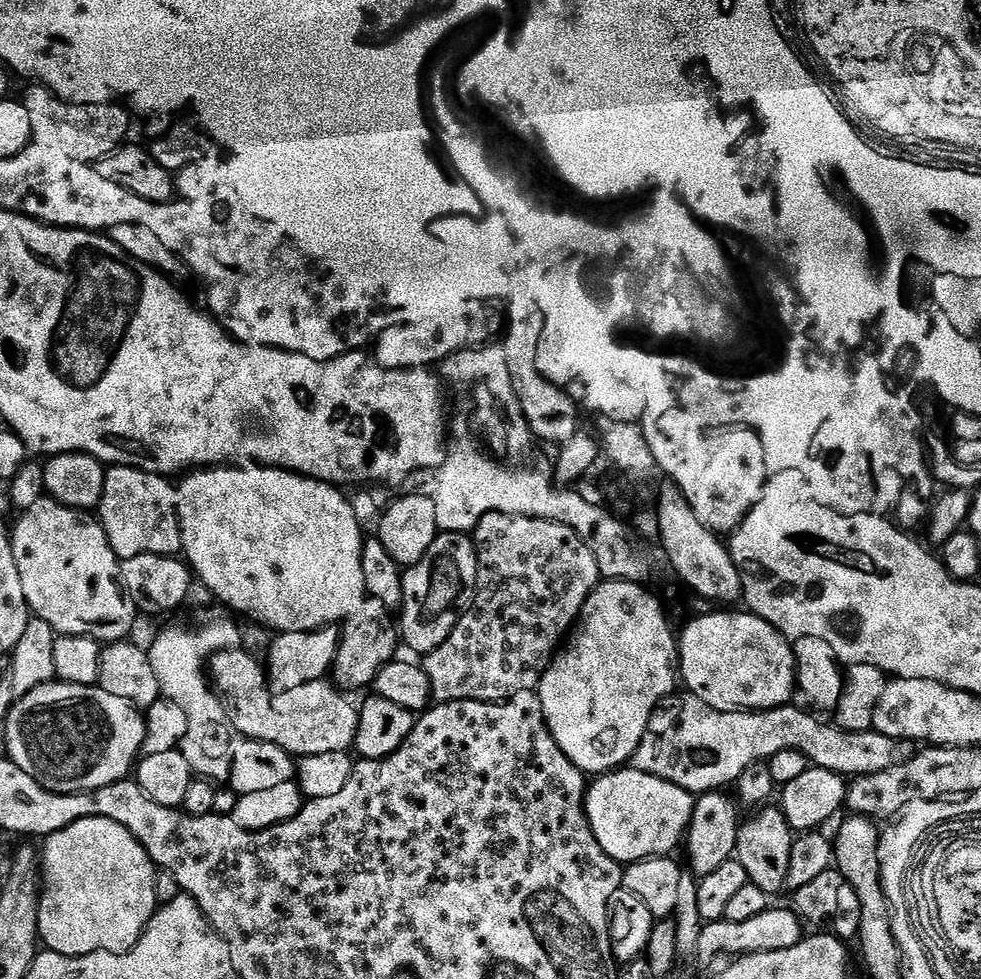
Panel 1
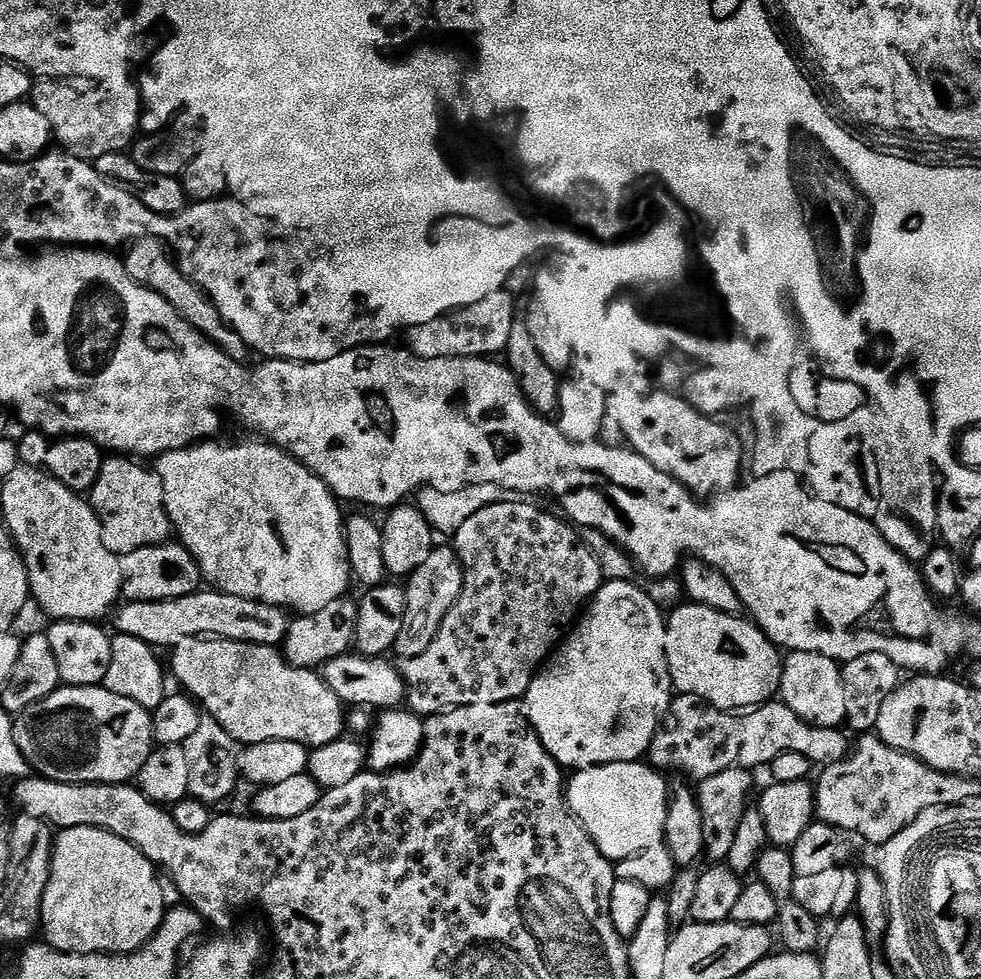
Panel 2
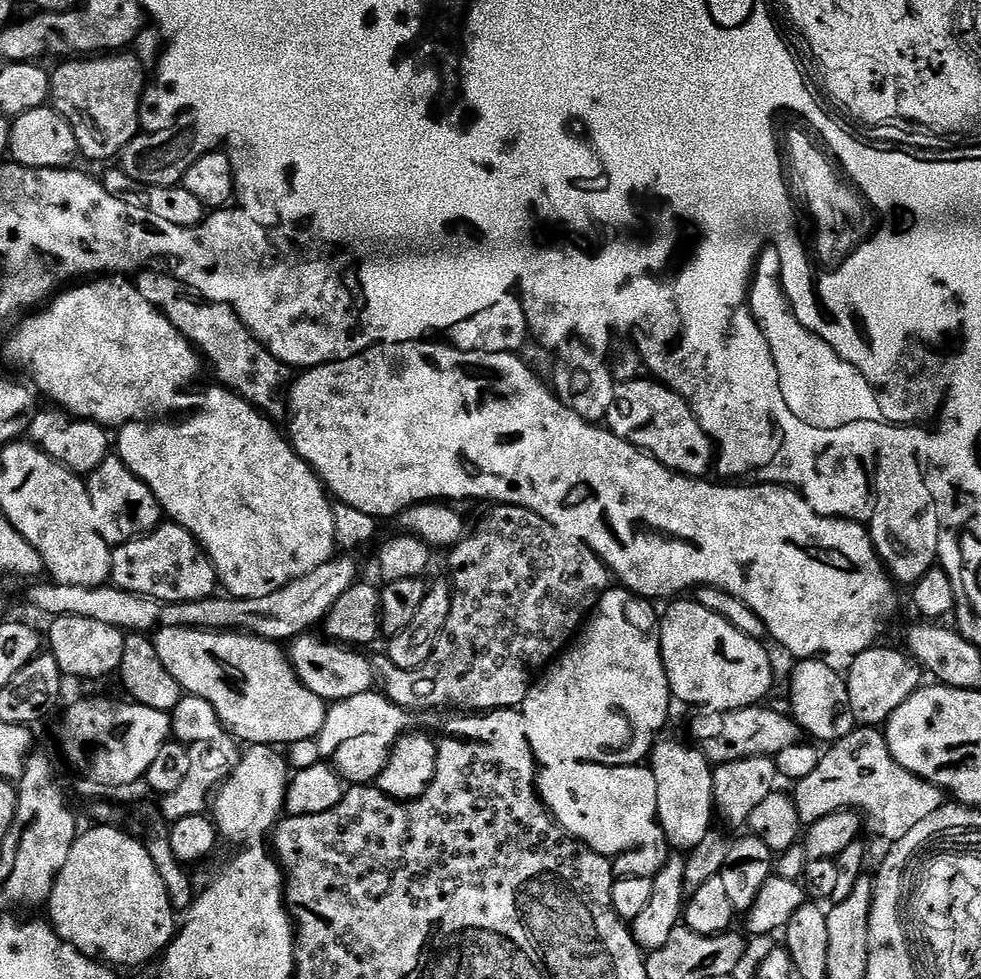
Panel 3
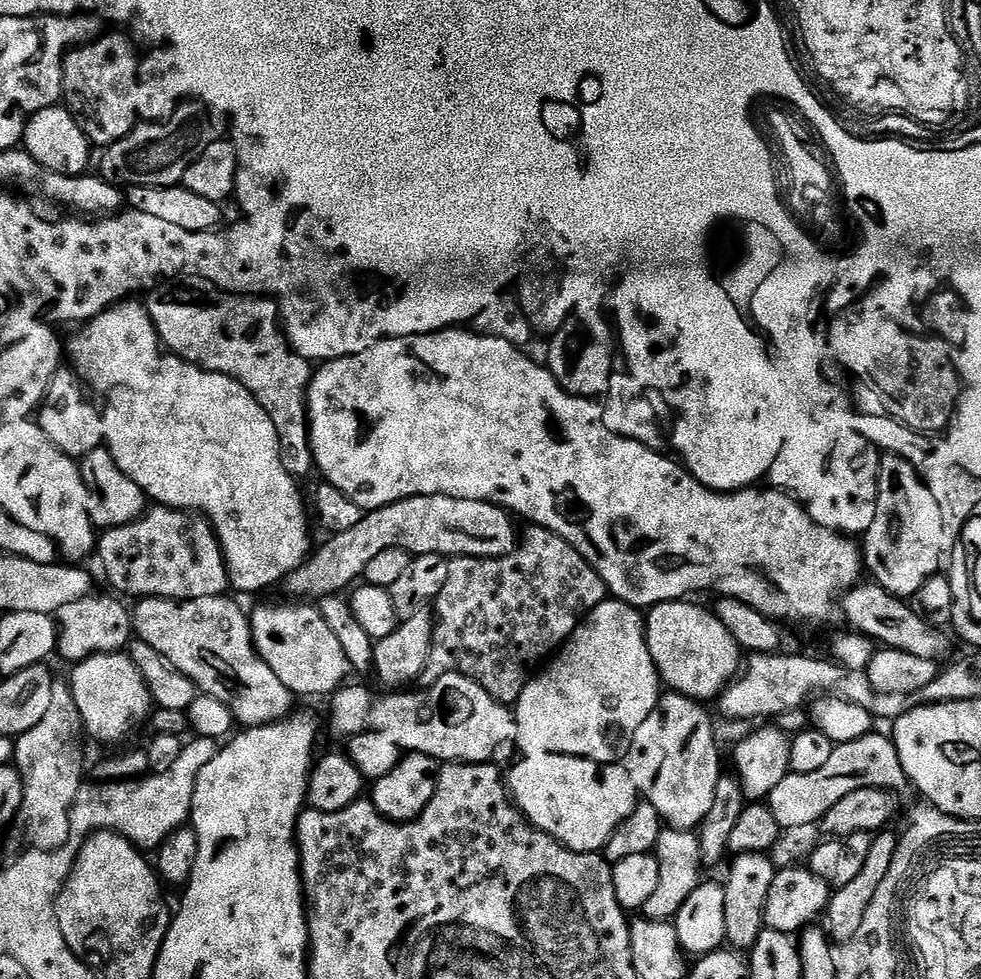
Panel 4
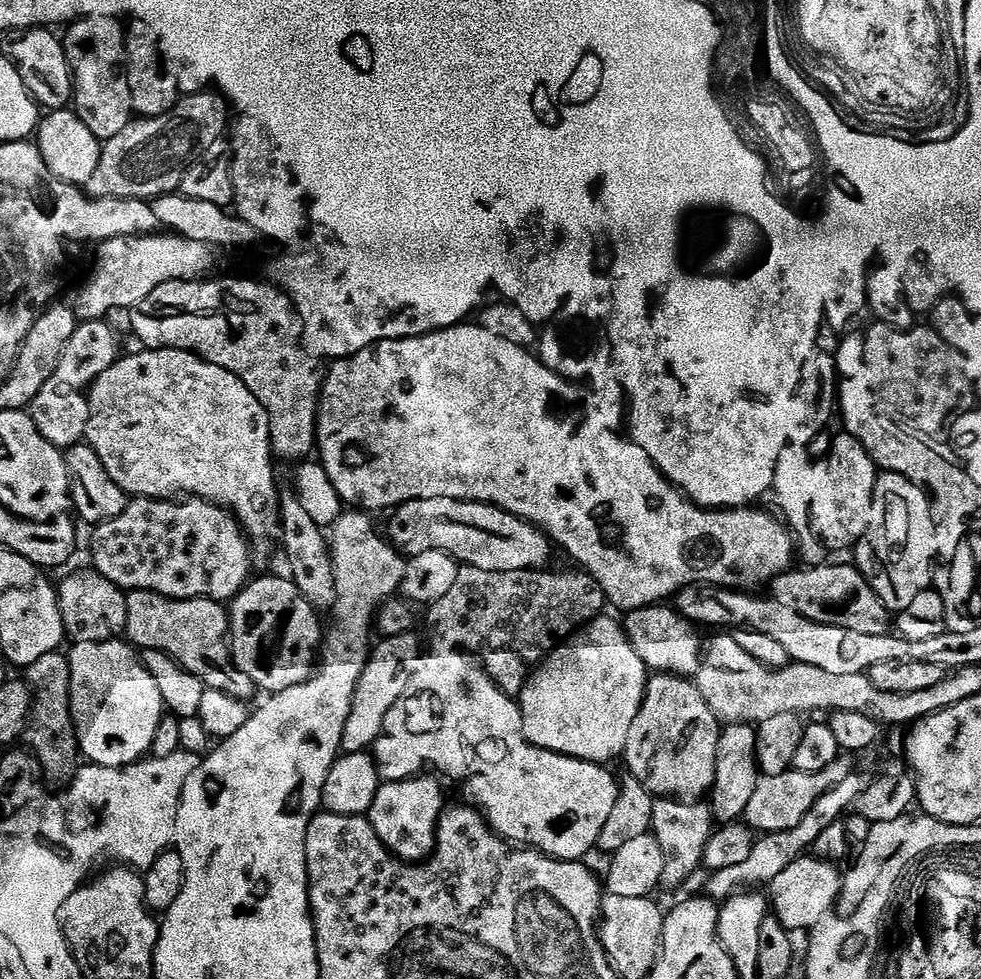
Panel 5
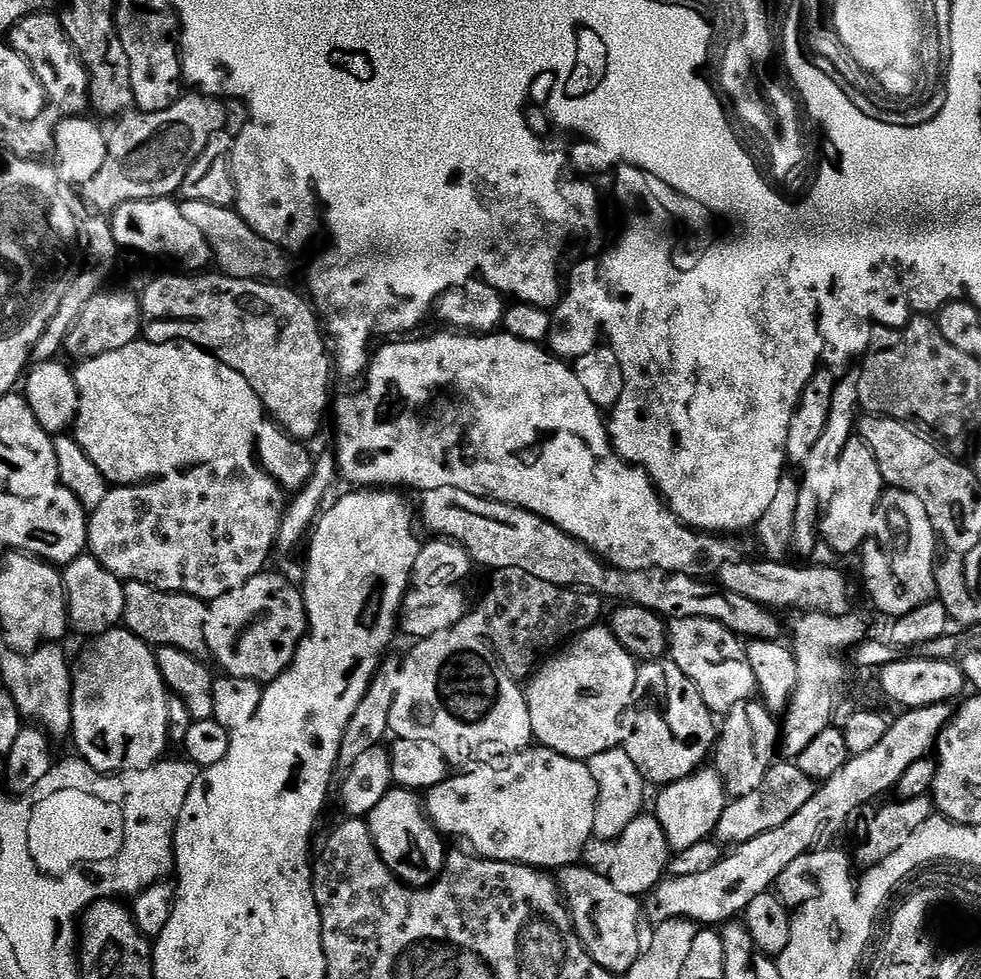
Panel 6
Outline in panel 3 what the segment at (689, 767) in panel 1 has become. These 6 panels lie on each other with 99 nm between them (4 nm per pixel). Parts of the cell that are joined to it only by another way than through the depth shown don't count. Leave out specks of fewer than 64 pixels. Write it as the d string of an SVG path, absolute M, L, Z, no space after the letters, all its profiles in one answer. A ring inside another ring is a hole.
M765 706L739 708L733 712L717 713L708 710L692 724L692 732L704 740L702 751L713 765L734 762L751 756L771 756L775 758L786 746L801 743L802 729L791 715L775 712Z

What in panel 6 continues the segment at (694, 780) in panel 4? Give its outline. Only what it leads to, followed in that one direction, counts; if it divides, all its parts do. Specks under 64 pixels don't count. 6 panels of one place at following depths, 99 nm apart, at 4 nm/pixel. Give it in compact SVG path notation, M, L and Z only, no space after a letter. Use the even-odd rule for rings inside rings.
M652 658L637 667L634 691L620 719L621 747L647 783L663 786L695 772L715 749L718 724L698 688L671 658Z

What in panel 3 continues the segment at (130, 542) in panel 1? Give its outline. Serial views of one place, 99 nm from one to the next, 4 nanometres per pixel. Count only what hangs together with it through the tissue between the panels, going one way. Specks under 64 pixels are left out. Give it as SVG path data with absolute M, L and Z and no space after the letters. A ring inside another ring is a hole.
M110 454L100 466L87 477L90 506L94 506L94 522L98 534L110 546L125 544L134 538L153 532L162 523L158 498L121 462L119 455Z

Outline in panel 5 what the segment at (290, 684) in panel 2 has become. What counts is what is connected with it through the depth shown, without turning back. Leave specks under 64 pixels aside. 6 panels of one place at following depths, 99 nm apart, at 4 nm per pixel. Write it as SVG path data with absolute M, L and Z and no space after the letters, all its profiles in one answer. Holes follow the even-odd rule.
M153 592L127 593L126 636L137 649L162 650L175 658L187 672L194 674L205 688L222 690L248 702L258 692L257 686L232 663L232 650L226 643L228 613L223 603L214 600L170 600Z

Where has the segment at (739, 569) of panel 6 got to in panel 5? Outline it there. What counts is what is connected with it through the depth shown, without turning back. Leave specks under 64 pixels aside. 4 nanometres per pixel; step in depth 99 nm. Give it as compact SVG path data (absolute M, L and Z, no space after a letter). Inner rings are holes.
M827 562L816 567L800 566L800 569L786 571L772 581L771 599L782 602L782 606L790 606L790 610L798 610L798 614L819 624L842 626L846 630L855 630L857 634L889 635L894 624L893 613L889 612L882 598L874 594L859 568L848 564Z

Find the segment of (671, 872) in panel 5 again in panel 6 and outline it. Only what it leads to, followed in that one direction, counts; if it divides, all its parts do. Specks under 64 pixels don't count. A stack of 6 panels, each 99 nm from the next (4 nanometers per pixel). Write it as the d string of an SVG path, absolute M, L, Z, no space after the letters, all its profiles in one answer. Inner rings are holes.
M701 766L689 776L672 784L663 785L656 796L656 821L666 834L666 842L673 853L686 850L697 842L709 839L718 826L718 818L722 818L722 810L730 799L722 786L720 775L715 767Z

